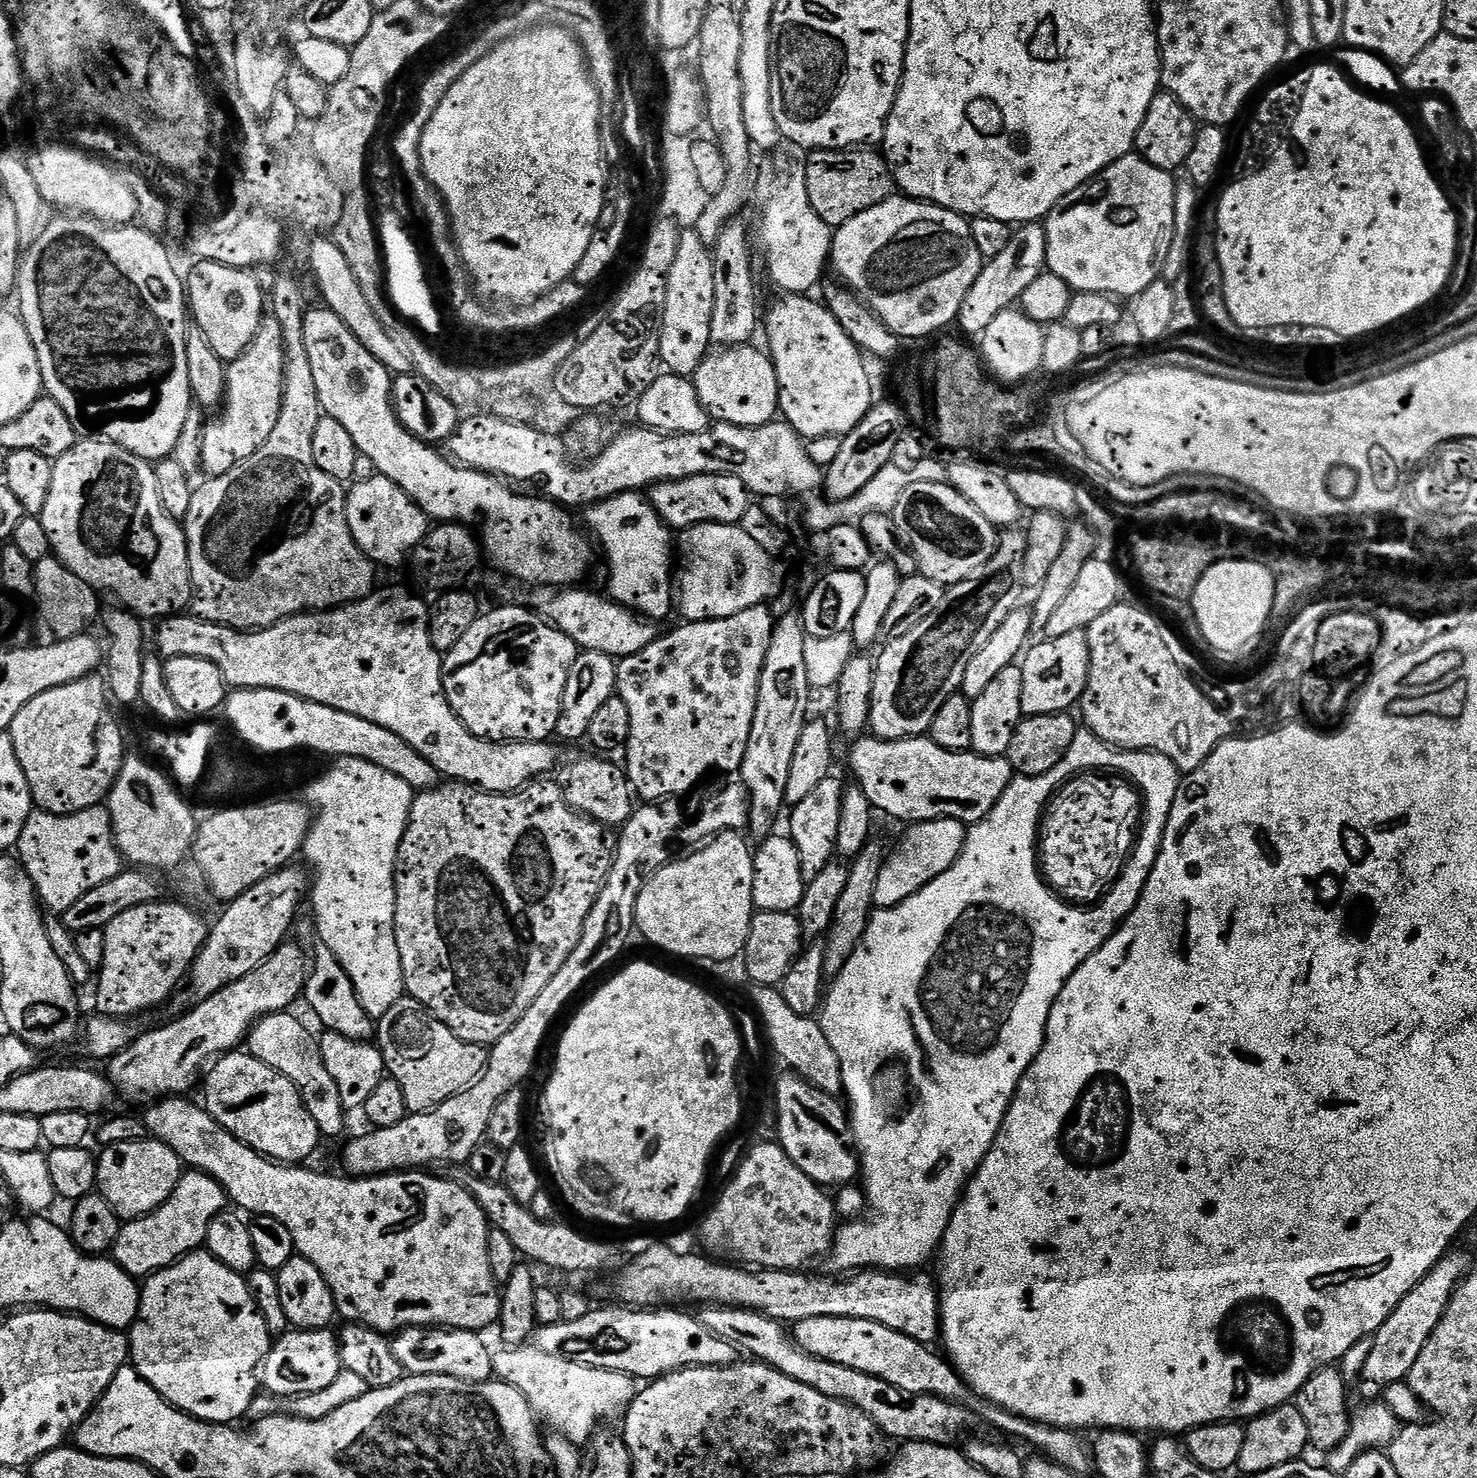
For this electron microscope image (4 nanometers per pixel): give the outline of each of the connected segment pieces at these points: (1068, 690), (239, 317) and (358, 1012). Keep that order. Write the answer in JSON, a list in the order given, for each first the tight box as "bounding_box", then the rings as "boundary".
[{"bounding_box":[1020,631,1090,716],"boundary":[[[1087,631],[1066,634],[1062,638],[1053,640],[1044,638],[1041,641],[1041,644],[1033,643],[1023,653],[1020,664],[1024,716],[1068,712],[1079,705],[1080,695],[1086,690],[1090,670]]]},{"bounding_box":[186,260,266,362],"boundary":[[[213,260],[193,263],[192,273],[186,276],[186,304],[195,327],[206,334],[206,342],[214,354],[225,362],[237,360],[254,342],[266,315],[266,292],[260,289],[251,271],[222,266]]]},{"bounding_box":[303,942,374,1041],"boundary":[[[319,942],[313,944],[312,952],[310,948],[310,971],[304,984],[303,999],[308,1000],[313,1014],[320,1019],[321,1029],[342,1034],[342,1038],[371,1041],[374,1036],[374,1020],[366,1014],[354,982],[350,982],[350,974],[342,970],[342,962],[334,958],[326,945]]]}]

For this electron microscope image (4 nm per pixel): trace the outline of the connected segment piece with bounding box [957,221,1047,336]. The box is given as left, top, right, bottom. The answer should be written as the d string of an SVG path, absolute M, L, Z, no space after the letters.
M1032 221L1031 224L1015 229L1005 252L985 263L970 293L963 300L962 310L957 316L959 328L974 336L983 335L990 323L994 322L994 318L1005 309L1013 307L1021 294L1041 276L1046 267L1046 236L1043 223Z

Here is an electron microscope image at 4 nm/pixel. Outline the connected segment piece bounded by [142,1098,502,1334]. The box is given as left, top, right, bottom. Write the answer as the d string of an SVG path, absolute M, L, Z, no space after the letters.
M165 1098L157 1100L147 1109L148 1113L143 1113L145 1129L155 1139L162 1141L166 1146L170 1146L170 1150L174 1150L174 1154L178 1154L181 1161L189 1169L197 1172L204 1172L210 1178L222 1185L224 1195L229 1201L232 1200L237 1204L237 1209L243 1210L245 1213L252 1212L253 1217L269 1216L270 1218L278 1218L278 1222L282 1222L282 1226L286 1226L286 1230L290 1230L290 1234L294 1234L294 1246L297 1253L305 1256L310 1262L314 1262L314 1266L318 1266L318 1270L322 1270L322 1278L326 1278L326 1282L330 1286L330 1290L334 1294L334 1302L336 1310L341 1321L350 1324L365 1324L368 1328L373 1328L376 1332L385 1334L395 1334L401 1332L404 1328L426 1328L433 1326L437 1328L451 1328L453 1330L461 1328L467 1332L483 1333L484 1328L488 1328L497 1323L500 1318L500 1297L502 1295L501 1285L497 1284L494 1274L490 1270L490 1258L486 1258L486 1242L488 1241L488 1233L490 1225L484 1216L484 1211L478 1206L475 1198L469 1194L467 1187L463 1183L455 1184L452 1180L443 1180L440 1176L428 1176L424 1170L405 1170L395 1174L385 1174L382 1176L374 1176L371 1178L345 1178L340 1176L323 1176L320 1172L311 1172L308 1166L289 1166L279 1163L275 1160L269 1160L267 1156L260 1155L250 1146L246 1146L238 1137L233 1136L222 1125L208 1113L207 1108L199 1103L191 1104L188 1098Z

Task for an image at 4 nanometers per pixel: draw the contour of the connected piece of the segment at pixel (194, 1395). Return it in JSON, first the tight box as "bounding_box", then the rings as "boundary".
{"bounding_box":[130,1250,274,1425],"boundary":[[[197,1250],[189,1252],[187,1256],[177,1260],[168,1268],[162,1268],[159,1272],[152,1273],[143,1281],[140,1290],[140,1309],[136,1315],[136,1321],[132,1323],[130,1329],[130,1364],[143,1380],[150,1382],[150,1386],[154,1386],[154,1390],[158,1390],[158,1394],[163,1400],[167,1400],[179,1412],[187,1412],[189,1416],[210,1424],[231,1425],[239,1416],[242,1418],[248,1416],[248,1408],[258,1395],[258,1373],[261,1371],[264,1359],[268,1357],[268,1351],[272,1349],[273,1343],[274,1337],[266,1330],[266,1322],[262,1318],[254,1298],[250,1298],[247,1279],[241,1273],[222,1266],[222,1262],[218,1262],[218,1258],[214,1258],[206,1250]]]}

